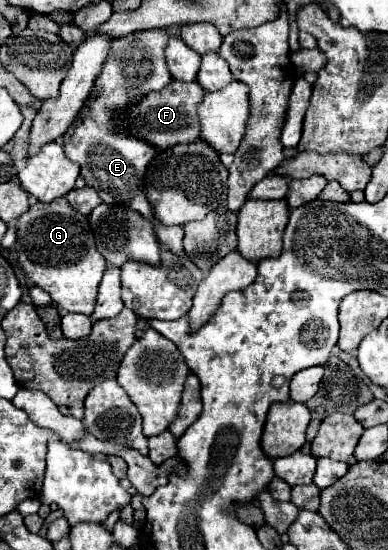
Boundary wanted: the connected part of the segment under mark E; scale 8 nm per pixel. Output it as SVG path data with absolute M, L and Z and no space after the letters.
M149 29L131 33L119 39L113 39L111 53L103 65L101 75L97 77L95 87L99 87L99 97L91 103L91 111L83 117L81 123L75 125L69 141L65 143L65 155L71 161L81 165L81 175L85 177L87 185L91 185L103 203L125 205L143 217L151 219L157 231L157 239L165 245L171 253L183 255L183 227L165 227L155 221L149 201L143 193L143 175L149 161L155 157L157 149L145 141L137 141L127 133L113 133L111 129L111 115L119 109L125 109L131 101L137 101L141 95L149 91L159 91L171 81L171 73L163 59L163 49L167 43L167 31Z

